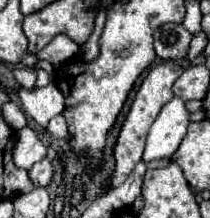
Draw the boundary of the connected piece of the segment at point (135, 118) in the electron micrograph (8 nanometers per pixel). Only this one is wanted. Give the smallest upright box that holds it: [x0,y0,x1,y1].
[109,61,183,187]

